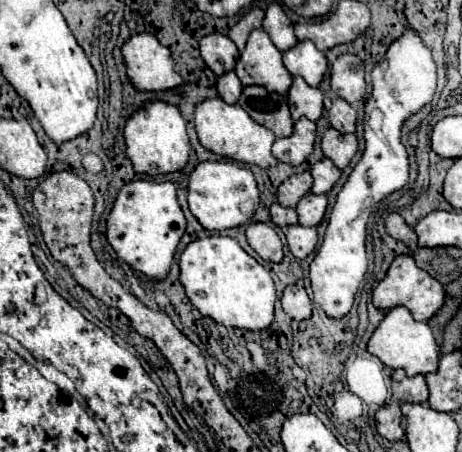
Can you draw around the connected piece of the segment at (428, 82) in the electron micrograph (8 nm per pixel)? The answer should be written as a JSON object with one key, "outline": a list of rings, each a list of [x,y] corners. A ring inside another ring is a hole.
{"outline":[[[408,28],[388,46],[388,52],[372,70],[372,94],[364,104],[366,148],[360,162],[352,168],[346,184],[338,192],[322,246],[310,262],[314,302],[330,318],[346,316],[354,304],[356,290],[368,268],[364,248],[368,216],[384,196],[400,190],[408,182],[408,154],[400,142],[402,124],[408,116],[412,116],[412,112],[418,112],[432,102],[434,90],[436,64],[432,60],[432,52],[424,46],[420,34]]]}

